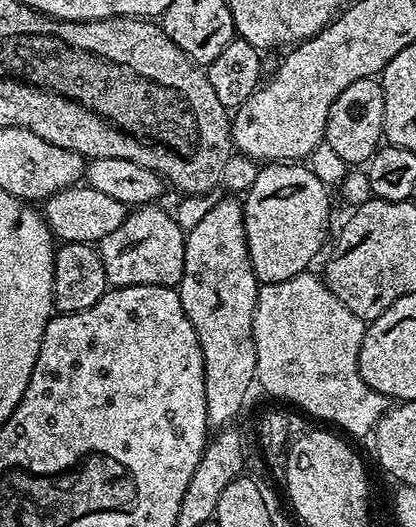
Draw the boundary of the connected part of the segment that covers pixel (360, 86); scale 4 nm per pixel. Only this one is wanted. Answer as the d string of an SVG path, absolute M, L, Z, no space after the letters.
M377 78L352 81L336 101L332 101L332 109L328 109L326 137L324 142L332 145L336 157L340 157L347 165L354 163L369 164L370 158L383 146L384 136L384 89Z

